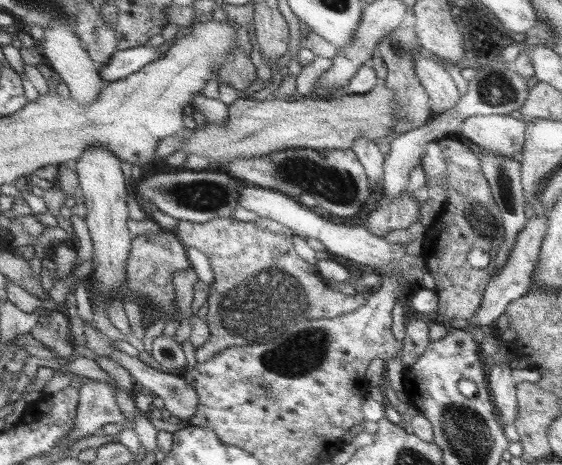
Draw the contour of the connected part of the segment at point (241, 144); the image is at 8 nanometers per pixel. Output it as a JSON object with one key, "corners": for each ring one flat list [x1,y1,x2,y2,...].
{"corners":[[378,81,368,93,364,95,348,95,340,93,328,99,314,99,310,95,300,97,300,101,286,101,282,97,270,97,266,101,254,101,248,99,236,99,226,107,226,115,222,125,204,123,204,127,196,127,194,131,182,129,180,135,176,135,176,143,182,145,174,149,174,153,184,153,186,157,202,157,208,159,210,165,220,165,220,169,226,169,230,161,236,159,254,159,268,153,284,151,284,149,312,149,312,151,346,151,352,147,352,143,362,137,366,141,378,141,384,139,394,125,392,121,392,95,386,91,384,83]]}

